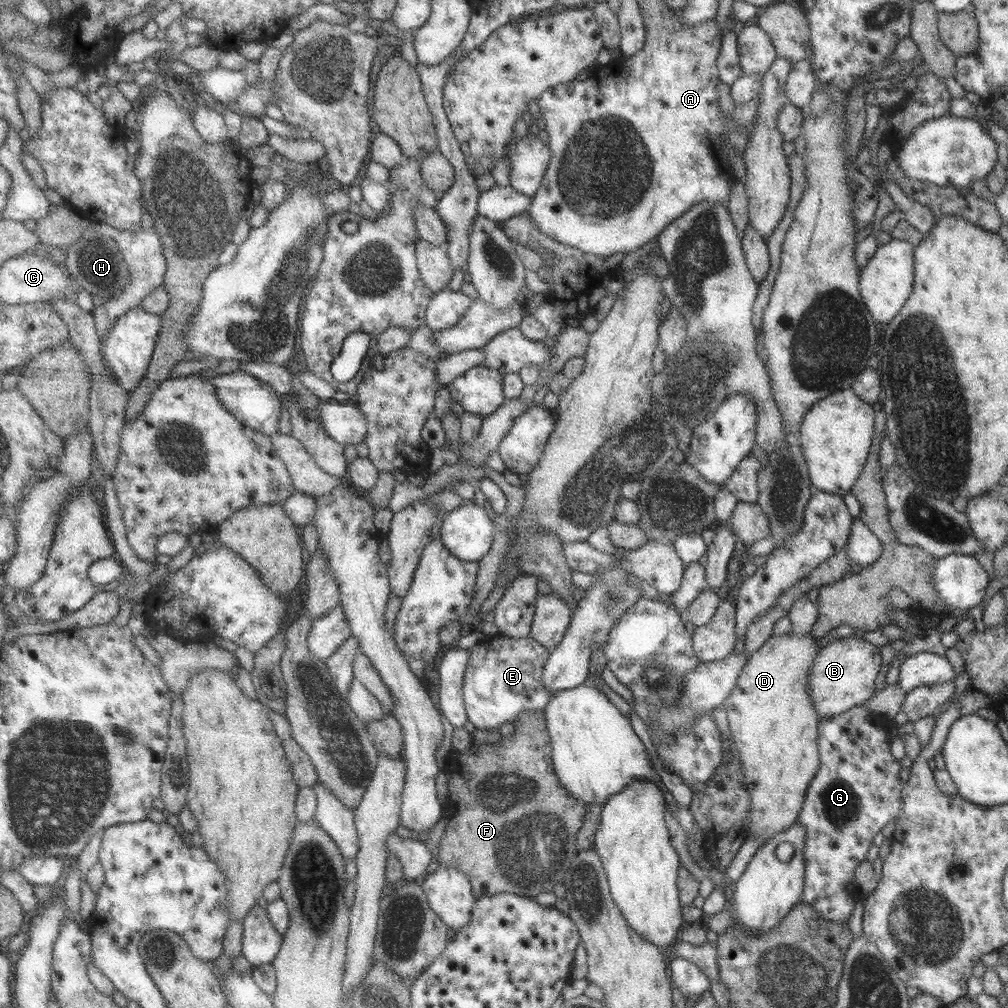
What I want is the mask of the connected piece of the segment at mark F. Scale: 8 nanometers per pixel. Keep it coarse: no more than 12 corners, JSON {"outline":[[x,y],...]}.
{"outline":[[545,710],[450,753],[438,867],[478,897],[564,882],[589,804]]}

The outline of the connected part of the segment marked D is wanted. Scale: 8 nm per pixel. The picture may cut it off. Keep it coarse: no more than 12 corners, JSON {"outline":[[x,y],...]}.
{"outline":[[811,634],[765,640],[720,705],[744,837],[798,820],[820,760]]}

